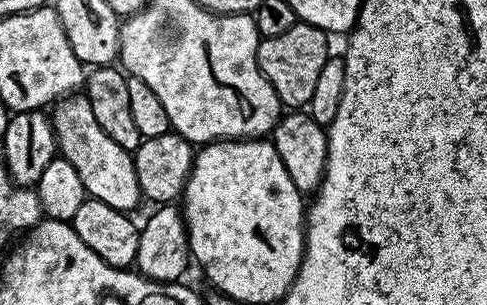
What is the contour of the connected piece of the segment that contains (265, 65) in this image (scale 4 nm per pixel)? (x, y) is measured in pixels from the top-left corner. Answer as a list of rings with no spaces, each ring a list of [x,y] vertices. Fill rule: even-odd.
[[[296,22],[285,30],[285,34],[277,34],[277,38],[262,38],[257,46],[257,62],[261,74],[277,90],[280,105],[287,110],[303,110],[310,105],[313,89],[317,86],[317,78],[325,67],[329,55],[327,49],[328,33],[321,31],[318,24]]]

